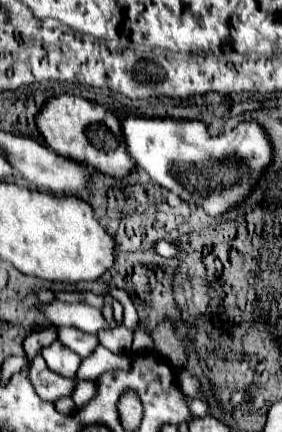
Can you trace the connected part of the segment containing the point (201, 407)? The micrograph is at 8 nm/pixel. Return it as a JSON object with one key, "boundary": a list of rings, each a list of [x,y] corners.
{"boundary":[[[186,396],[186,400],[188,400],[188,408],[192,408],[192,414],[196,414],[196,416],[206,416],[206,414],[210,414],[210,408],[208,408],[208,404],[206,404],[204,400],[190,398],[190,396]]]}

